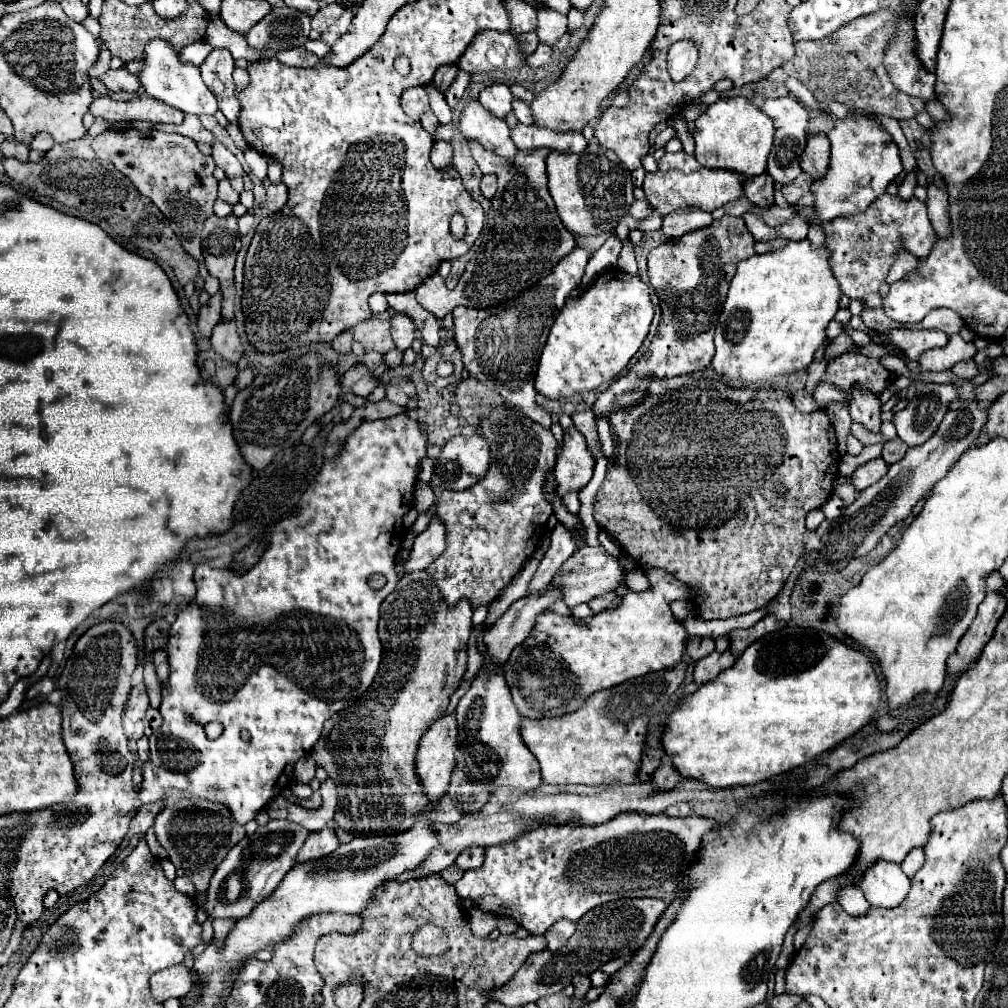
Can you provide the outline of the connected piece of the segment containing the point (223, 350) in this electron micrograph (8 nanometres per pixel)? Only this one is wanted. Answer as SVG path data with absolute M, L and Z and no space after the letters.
M220 320L214 326L212 332L212 346L214 350L228 362L238 362L244 348L242 348L242 340L236 332L236 322L234 320Z

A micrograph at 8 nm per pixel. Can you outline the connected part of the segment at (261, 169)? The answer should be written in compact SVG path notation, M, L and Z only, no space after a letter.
M248 150L244 156L246 156L246 164L248 164L250 172L254 176L258 176L260 180L264 180L266 178L266 166L268 166L266 156L260 154L260 152L256 152L256 150Z

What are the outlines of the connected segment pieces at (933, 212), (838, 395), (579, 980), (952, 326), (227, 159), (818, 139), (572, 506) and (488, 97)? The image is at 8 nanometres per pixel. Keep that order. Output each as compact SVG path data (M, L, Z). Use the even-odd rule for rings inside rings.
M934 184L926 186L928 198L926 198L926 206L928 206L928 218L932 222L932 228L936 230L936 234L940 238L950 236L950 216L948 216L948 194L944 190L940 190Z
M820 384L820 388L814 392L814 398L816 402L824 408L828 402L848 402L850 398L850 392L840 392L836 390L834 386L828 386L828 384Z
M576 974L576 976L572 978L572 986L574 986L574 998L582 1002L582 1000L586 998L586 992L588 992L590 986L592 986L590 976L588 976L588 974Z
M932 310L922 322L918 322L914 328L916 330L942 330L946 334L954 334L958 326L958 332L962 330L962 322L960 318L956 318L956 314L952 310Z
M214 140L214 144L212 144L212 156L214 156L216 166L220 166L220 168L226 170L228 178L232 178L232 176L242 176L242 174L244 174L242 164L238 162L238 158L236 158L222 142Z
M808 134L806 148L800 158L800 166L804 172L812 174L812 178L820 178L828 170L830 160L830 140L826 134Z
M568 490L564 496L562 496L562 502L566 506L566 510L570 514L576 514L578 508L580 508L580 500L578 500L578 492L576 490Z
M506 84L486 86L478 96L480 104L484 104L488 110L492 110L492 114L496 114L498 118L504 118L512 110L512 98L514 96Z

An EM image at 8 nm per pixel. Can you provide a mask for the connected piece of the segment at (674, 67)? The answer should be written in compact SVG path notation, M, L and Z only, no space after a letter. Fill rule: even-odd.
M682 40L670 46L668 50L668 72L672 76L672 80L682 80L686 78L694 66L696 66L696 46L692 46L692 42Z

